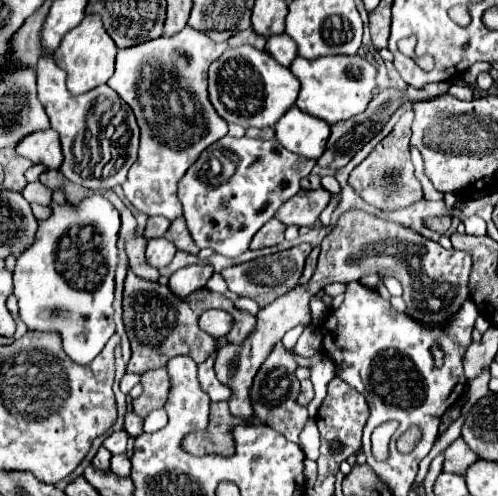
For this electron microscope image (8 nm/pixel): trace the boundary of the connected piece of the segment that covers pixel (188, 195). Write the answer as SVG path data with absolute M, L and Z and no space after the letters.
M229 137L209 145L199 159L189 167L189 171L179 181L179 199L183 203L183 217L191 231L193 241L199 249L211 247L225 257L237 257L249 249L253 235L275 215L275 211L291 199L301 187L299 181L311 173L315 161L287 151L277 139L249 139L249 137Z

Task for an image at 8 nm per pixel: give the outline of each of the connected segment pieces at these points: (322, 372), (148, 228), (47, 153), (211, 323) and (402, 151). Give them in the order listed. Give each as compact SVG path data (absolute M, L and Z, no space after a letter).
M295 355L295 359L297 359L297 363L301 367L311 367L313 369L315 397L311 399L307 409L309 409L309 415L315 417L319 407L321 407L321 403L323 403L323 399L325 399L325 395L327 395L327 385L335 377L335 365L327 355L315 355L313 359L301 359L301 357Z
M149 217L147 225L145 225L145 239L163 237L167 229L169 229L169 219L165 219L165 217Z
M53 129L47 131L37 131L27 135L19 145L17 153L31 163L41 163L47 169L59 169L63 163L63 153L61 153L61 143L59 135Z
M209 309L201 315L199 325L203 331L207 331L213 337L225 337L233 325L233 319L229 313L219 311L219 309Z
M407 111L393 127L391 135L387 135L377 147L369 153L365 161L361 161L351 173L347 183L361 195L361 199L381 211L395 211L405 209L419 199L423 199L421 183L413 175L413 163L409 157L409 139L411 139L411 126L414 120L413 111Z

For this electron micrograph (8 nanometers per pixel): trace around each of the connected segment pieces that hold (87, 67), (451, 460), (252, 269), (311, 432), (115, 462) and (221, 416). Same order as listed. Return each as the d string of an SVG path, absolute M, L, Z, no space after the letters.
M87 15L73 31L69 31L69 35L65 35L65 39L61 39L61 47L57 47L55 51L55 63L67 73L67 89L73 95L81 95L111 79L115 55L117 55L117 47L103 29L101 17Z
M459 437L457 441L453 441L447 449L445 449L445 463L443 463L443 471L445 473L457 473L457 475L465 475L467 467L471 463L475 463L479 457L469 449L469 445Z
M301 243L297 247L291 247L291 249L279 251L279 253L267 255L267 257L259 257L259 259L253 259L253 261L247 261L247 263L241 263L241 265L235 265L235 267L229 267L221 275L225 277L229 291L233 291L239 297L249 297L249 299L257 301L259 307L263 309L269 303L273 303L273 299L289 293L289 289L293 289L293 287L299 285L299 277L303 273L305 259L311 253L311 249L313 249L311 245Z
M309 419L305 429L301 431L301 445L307 459L317 459L320 455L320 433L317 431L315 419Z
M113 455L111 457L111 471L115 475L121 475L121 477L127 477L131 473L131 461L127 455Z
M227 401L211 403L209 425L205 431L189 433L181 443L193 455L233 455L233 427L249 425L249 419L239 419L229 413Z

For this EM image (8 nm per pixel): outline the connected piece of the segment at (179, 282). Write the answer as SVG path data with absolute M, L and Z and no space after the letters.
M207 263L187 265L187 267L183 267L183 269L177 269L177 271L169 277L169 289L171 289L179 299L185 299L185 297L191 295L193 291L205 287L211 275L213 275L213 267L207 265Z

